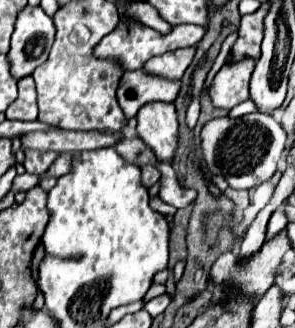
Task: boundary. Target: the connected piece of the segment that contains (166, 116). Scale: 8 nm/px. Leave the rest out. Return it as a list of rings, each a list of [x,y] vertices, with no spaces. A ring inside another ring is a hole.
[[[151,102],[137,112],[137,134],[151,150],[155,150],[159,160],[173,158],[177,148],[177,128],[173,104]]]

